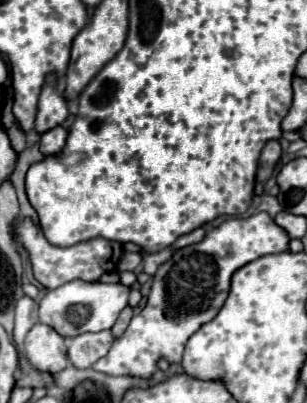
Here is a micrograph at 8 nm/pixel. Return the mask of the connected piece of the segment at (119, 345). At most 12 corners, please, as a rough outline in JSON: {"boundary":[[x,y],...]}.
{"boundary":[[267,213],[223,221],[153,275],[93,365],[149,379],[181,363],[231,275],[289,249]]}

